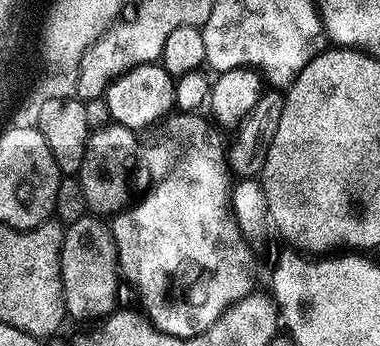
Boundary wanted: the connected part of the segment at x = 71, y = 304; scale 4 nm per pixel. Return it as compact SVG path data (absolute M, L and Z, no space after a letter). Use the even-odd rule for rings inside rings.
M87 214L65 225L62 233L62 293L69 319L94 322L110 315L118 304L118 280L120 284L118 251L110 224L97 215Z

